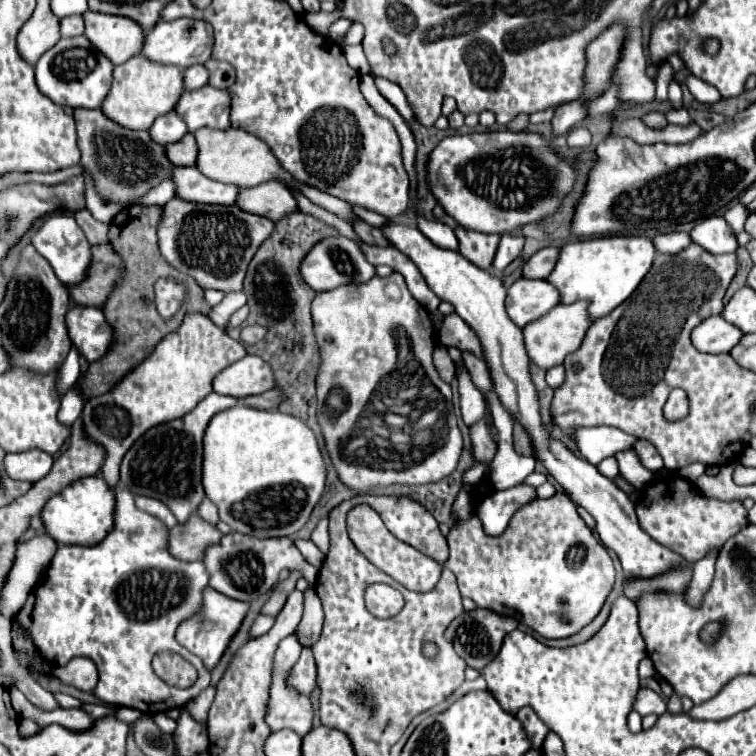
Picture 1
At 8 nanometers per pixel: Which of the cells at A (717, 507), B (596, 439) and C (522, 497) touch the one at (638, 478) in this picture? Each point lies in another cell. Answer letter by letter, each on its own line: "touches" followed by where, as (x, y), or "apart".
A: touches (647, 485)
B: touches (622, 450)
C: apart

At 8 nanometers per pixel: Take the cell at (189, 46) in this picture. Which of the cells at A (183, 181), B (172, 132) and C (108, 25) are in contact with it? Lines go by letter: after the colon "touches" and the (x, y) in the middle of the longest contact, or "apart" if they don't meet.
A: apart
B: apart
C: touches (142, 42)

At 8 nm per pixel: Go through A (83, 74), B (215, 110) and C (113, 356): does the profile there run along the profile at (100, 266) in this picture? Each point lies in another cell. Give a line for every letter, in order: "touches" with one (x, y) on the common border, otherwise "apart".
A: apart
B: apart
C: touches (120, 274)

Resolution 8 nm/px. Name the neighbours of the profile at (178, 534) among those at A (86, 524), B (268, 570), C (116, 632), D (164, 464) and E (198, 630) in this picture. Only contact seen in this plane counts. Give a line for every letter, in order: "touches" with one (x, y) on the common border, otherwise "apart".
A: apart
B: touches (210, 544)
C: touches (173, 555)
D: touches (187, 519)
E: apart

